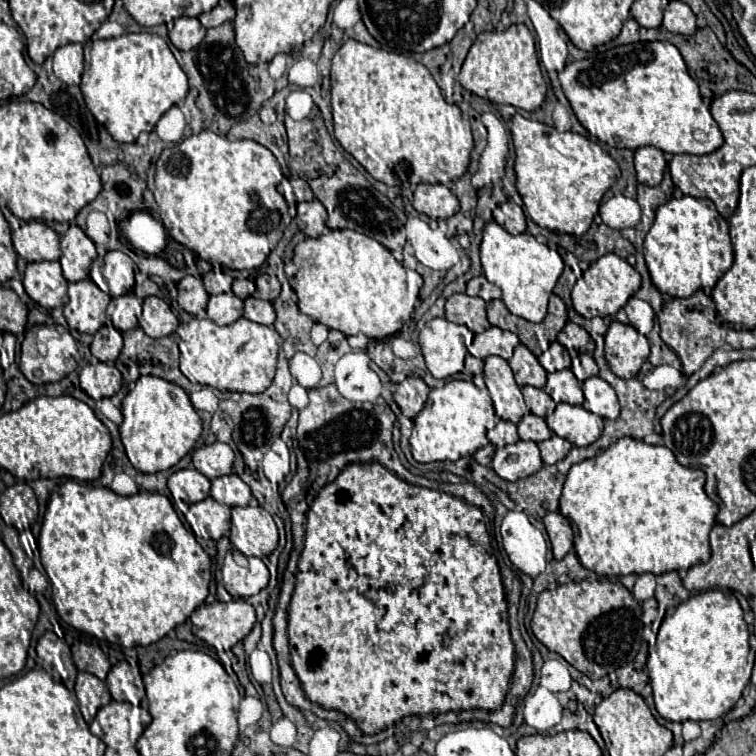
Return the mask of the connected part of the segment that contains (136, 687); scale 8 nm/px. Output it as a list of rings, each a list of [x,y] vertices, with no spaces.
[[[127,661],[112,666],[105,679],[105,685],[115,701],[131,701],[135,706],[141,703],[146,694],[142,674]]]

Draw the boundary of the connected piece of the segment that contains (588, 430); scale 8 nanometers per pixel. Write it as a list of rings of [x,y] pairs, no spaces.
[[[559,403],[555,411],[545,417],[545,421],[555,435],[565,437],[575,447],[587,447],[603,433],[603,419],[589,413],[581,405]]]

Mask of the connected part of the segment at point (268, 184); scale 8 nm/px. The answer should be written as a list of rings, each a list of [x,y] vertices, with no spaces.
[[[209,129],[187,137],[181,143],[163,149],[157,159],[155,171],[155,199],[163,227],[181,245],[195,251],[209,263],[219,263],[229,269],[255,269],[259,267],[269,251],[279,243],[283,231],[291,223],[287,201],[277,191],[281,181],[281,167],[275,155],[253,139],[227,139]]]

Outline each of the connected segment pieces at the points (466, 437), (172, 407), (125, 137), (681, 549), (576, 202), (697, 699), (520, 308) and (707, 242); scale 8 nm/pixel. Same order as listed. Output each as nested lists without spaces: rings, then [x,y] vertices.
[[[449,381],[439,389],[431,389],[429,399],[421,413],[415,417],[413,435],[409,439],[411,453],[419,463],[457,461],[473,455],[489,443],[487,427],[497,423],[497,415],[487,389],[475,387],[471,381]]]
[[[139,377],[135,389],[131,389],[123,399],[121,413],[121,441],[131,465],[141,473],[157,473],[173,467],[195,447],[195,441],[201,435],[201,417],[193,409],[185,389],[161,377]]]
[[[125,33],[121,37],[91,41],[85,55],[81,91],[87,109],[107,127],[119,143],[135,143],[141,133],[151,133],[165,111],[187,95],[187,75],[159,35]]]
[[[621,437],[597,457],[571,467],[563,485],[559,511],[577,527],[575,551],[585,569],[599,575],[661,575],[709,561],[709,531],[715,525],[719,507],[705,493],[705,473],[701,469],[679,465],[673,451],[663,445]]]
[[[515,113],[511,121],[513,121],[511,137],[513,137],[513,145],[515,145],[513,169],[517,175],[515,187],[523,199],[525,211],[539,227],[545,227],[555,233],[567,233],[567,235],[581,237],[593,223],[593,217],[597,215],[597,209],[599,209],[599,203],[601,203],[605,191],[619,179],[619,175],[621,175],[619,165],[597,143],[593,143],[591,139],[587,139],[579,133],[573,133],[573,131],[559,133],[555,127],[525,119],[519,113]]]
[[[713,589],[683,601],[673,615],[663,619],[657,643],[647,657],[659,715],[667,721],[703,721],[725,715],[750,681],[755,659],[748,659],[749,637],[743,609],[733,593]]]
[[[493,221],[485,223],[481,235],[483,237],[479,245],[479,257],[487,281],[503,291],[501,299],[513,315],[533,323],[541,323],[547,313],[547,301],[553,293],[553,287],[563,273],[561,255],[555,249],[539,243],[529,231],[521,235],[511,235]]]
[[[697,197],[669,199],[655,211],[655,221],[645,235],[643,255],[653,285],[671,297],[691,297],[697,289],[713,287],[733,263],[727,219],[719,215],[715,203]]]

